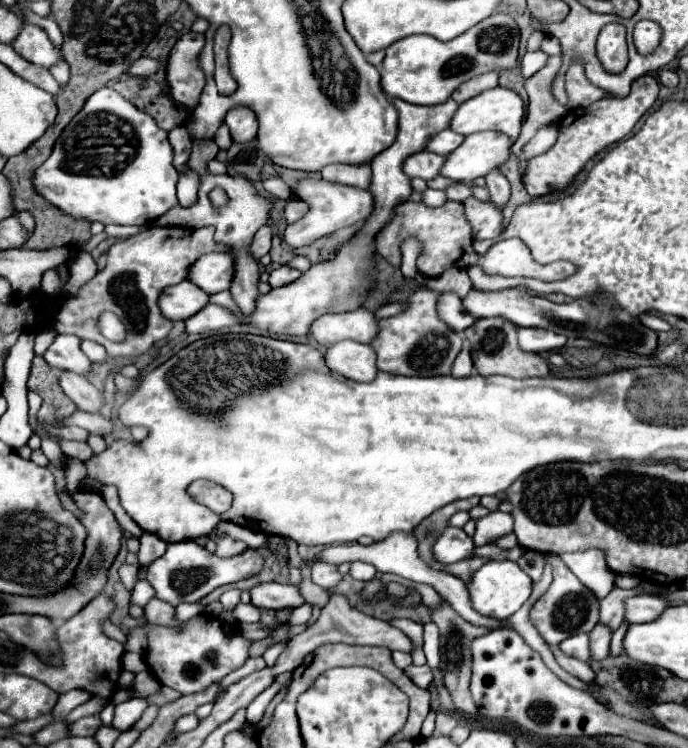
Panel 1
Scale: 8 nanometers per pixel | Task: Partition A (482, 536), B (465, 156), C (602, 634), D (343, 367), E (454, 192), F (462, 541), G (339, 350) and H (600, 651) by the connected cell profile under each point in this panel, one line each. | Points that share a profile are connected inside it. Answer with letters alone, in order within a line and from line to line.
A
B
C H
D G
E
F

